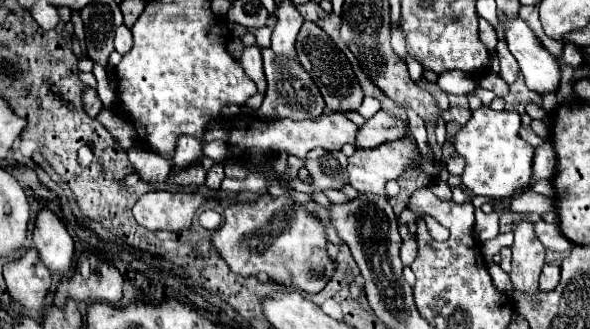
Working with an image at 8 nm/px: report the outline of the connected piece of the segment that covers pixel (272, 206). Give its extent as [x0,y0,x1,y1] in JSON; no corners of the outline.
[213,195,333,293]

